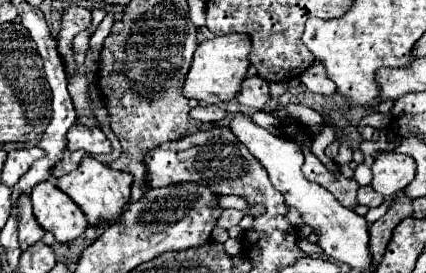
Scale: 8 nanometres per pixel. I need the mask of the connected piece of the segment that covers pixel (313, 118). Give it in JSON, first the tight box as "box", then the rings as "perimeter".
{"box":[285,104,321,126],"perimeter":[[[287,104],[285,110],[297,118],[301,124],[307,124],[307,126],[313,126],[313,124],[321,124],[321,114],[307,108],[307,106],[301,106],[301,104]]]}

